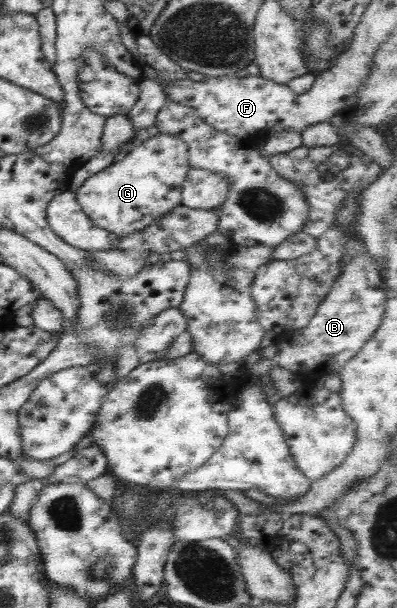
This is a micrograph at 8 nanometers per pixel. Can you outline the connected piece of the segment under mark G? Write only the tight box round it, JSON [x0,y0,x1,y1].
[76,131,191,236]

